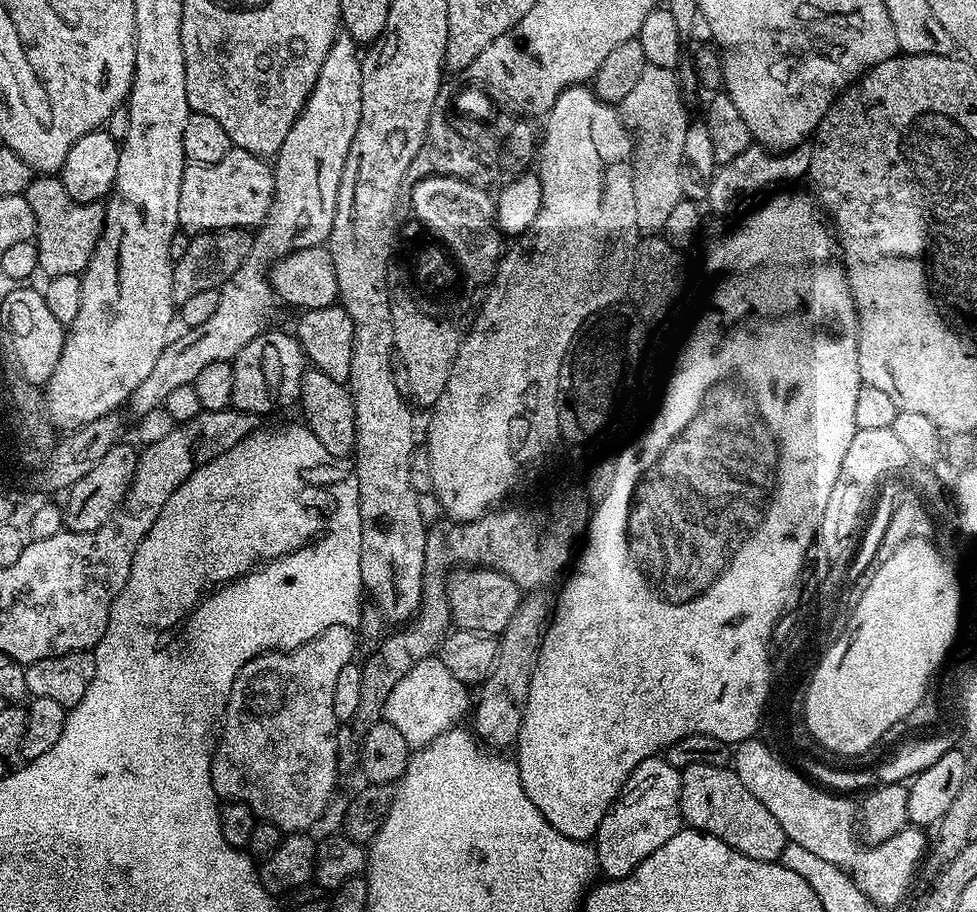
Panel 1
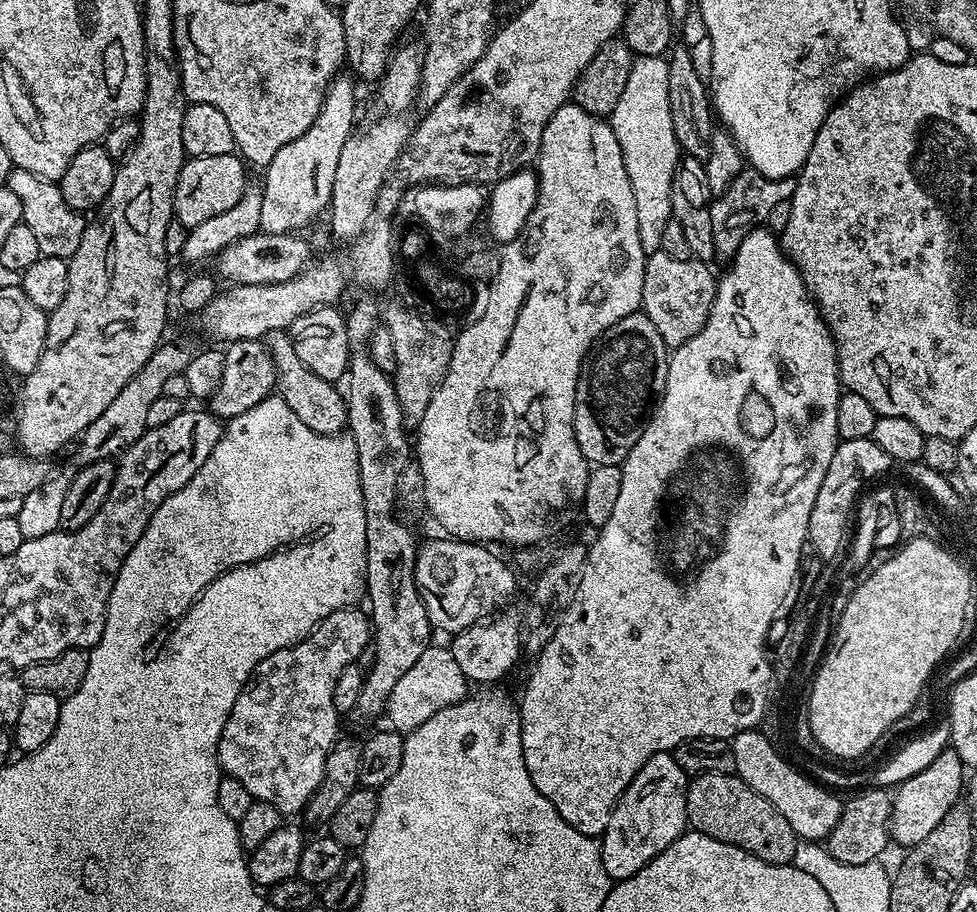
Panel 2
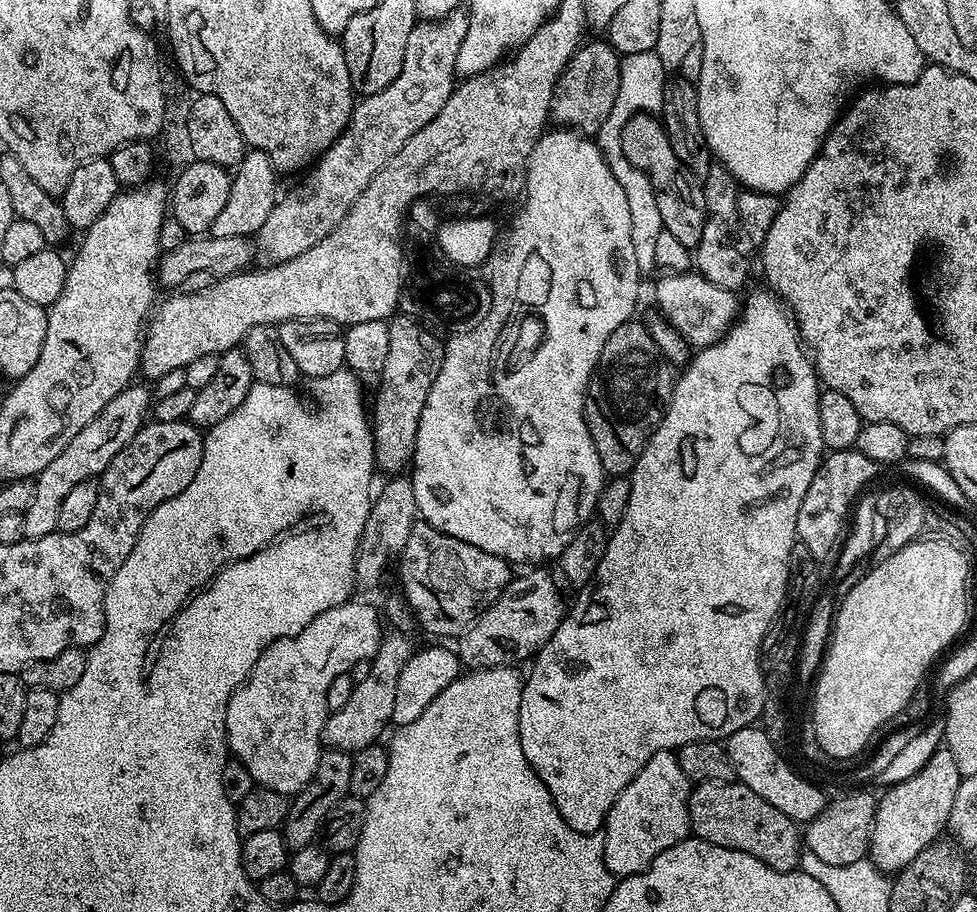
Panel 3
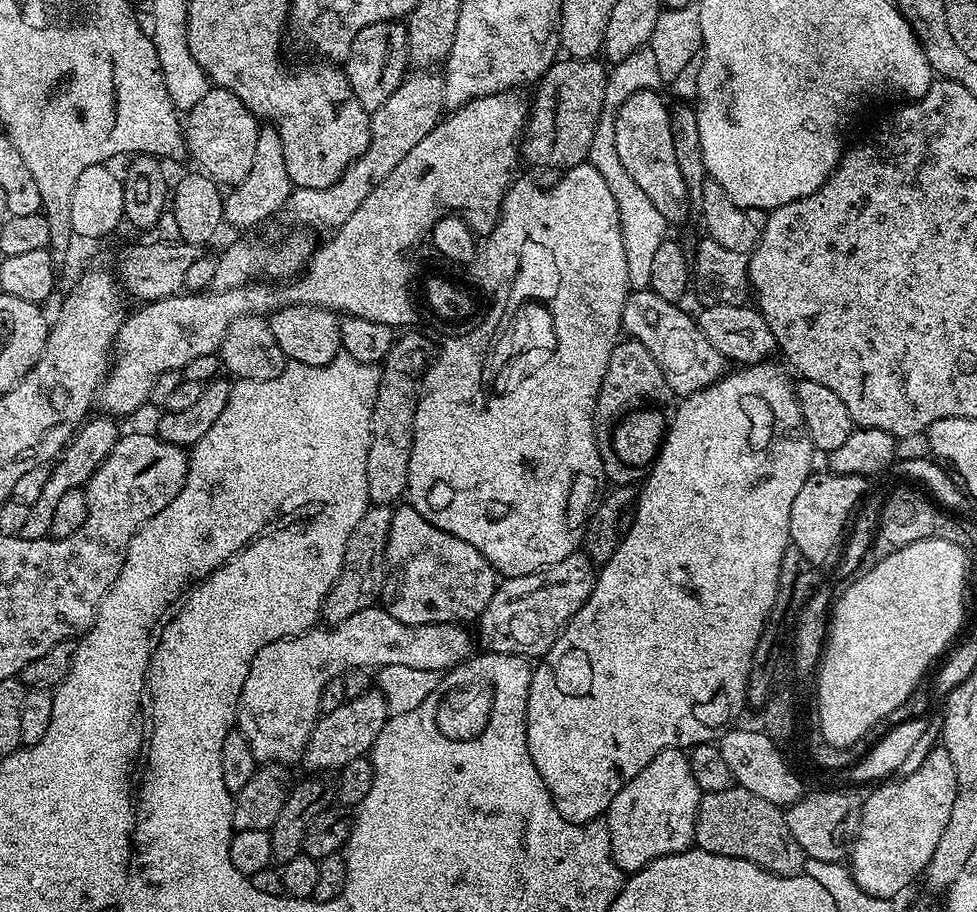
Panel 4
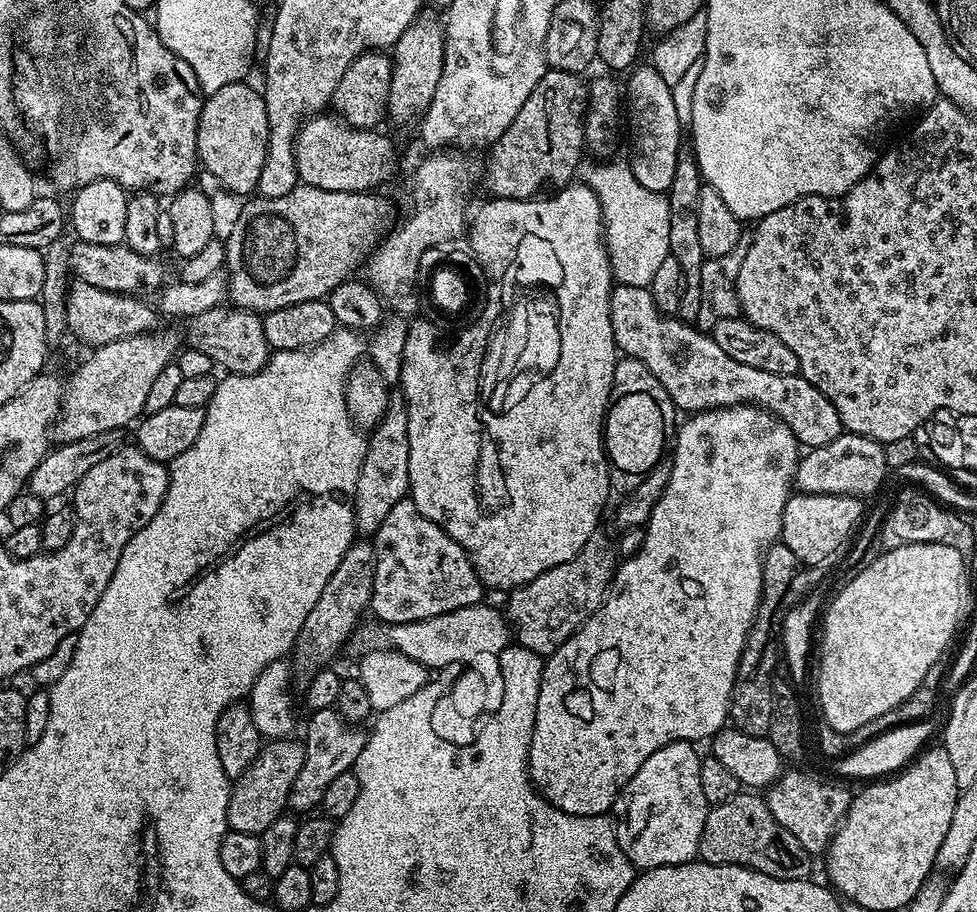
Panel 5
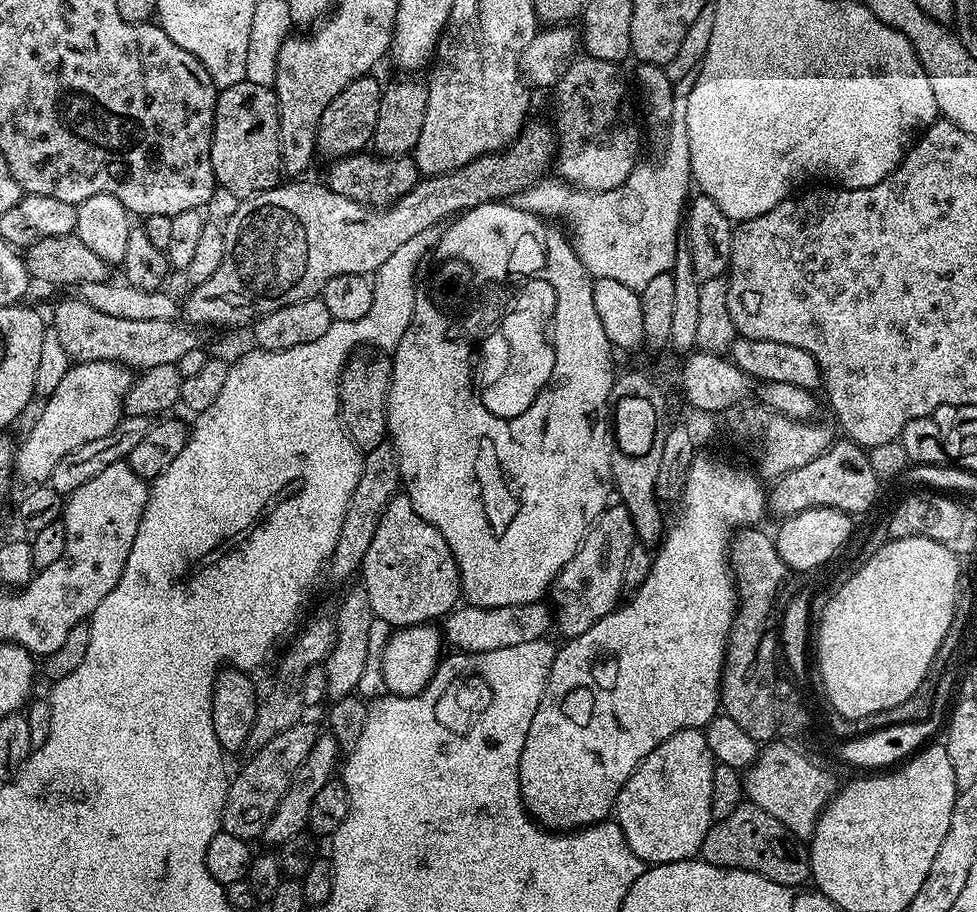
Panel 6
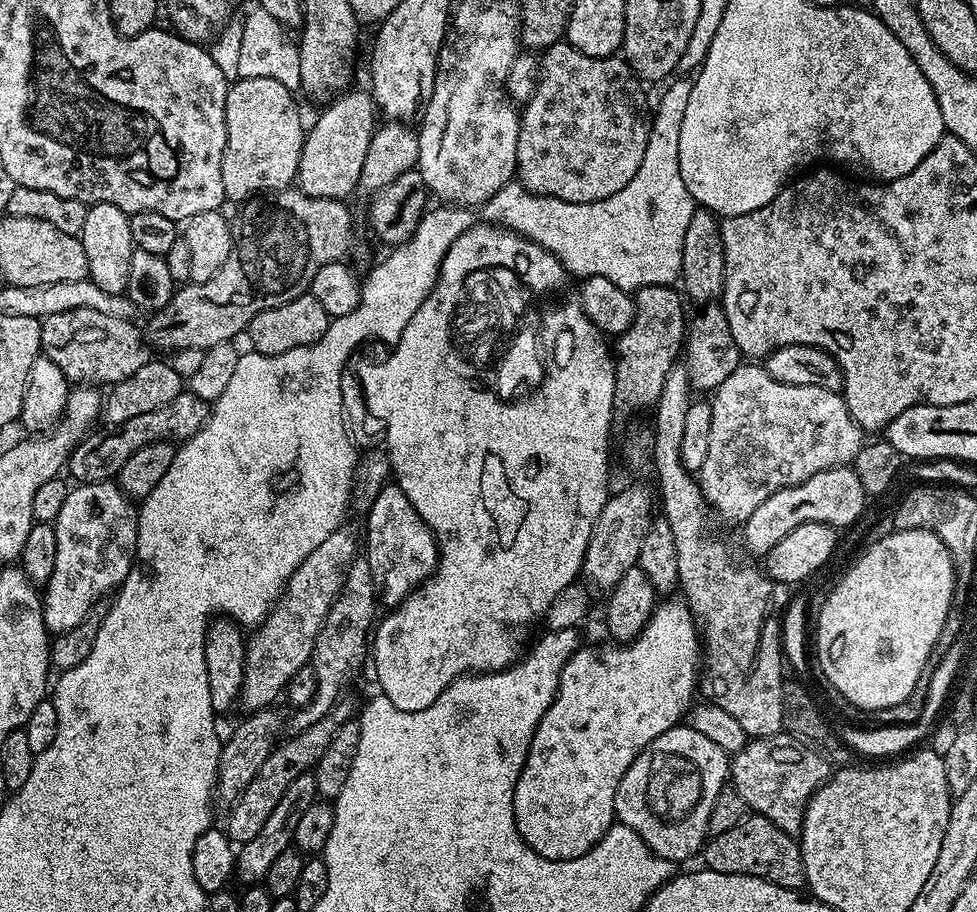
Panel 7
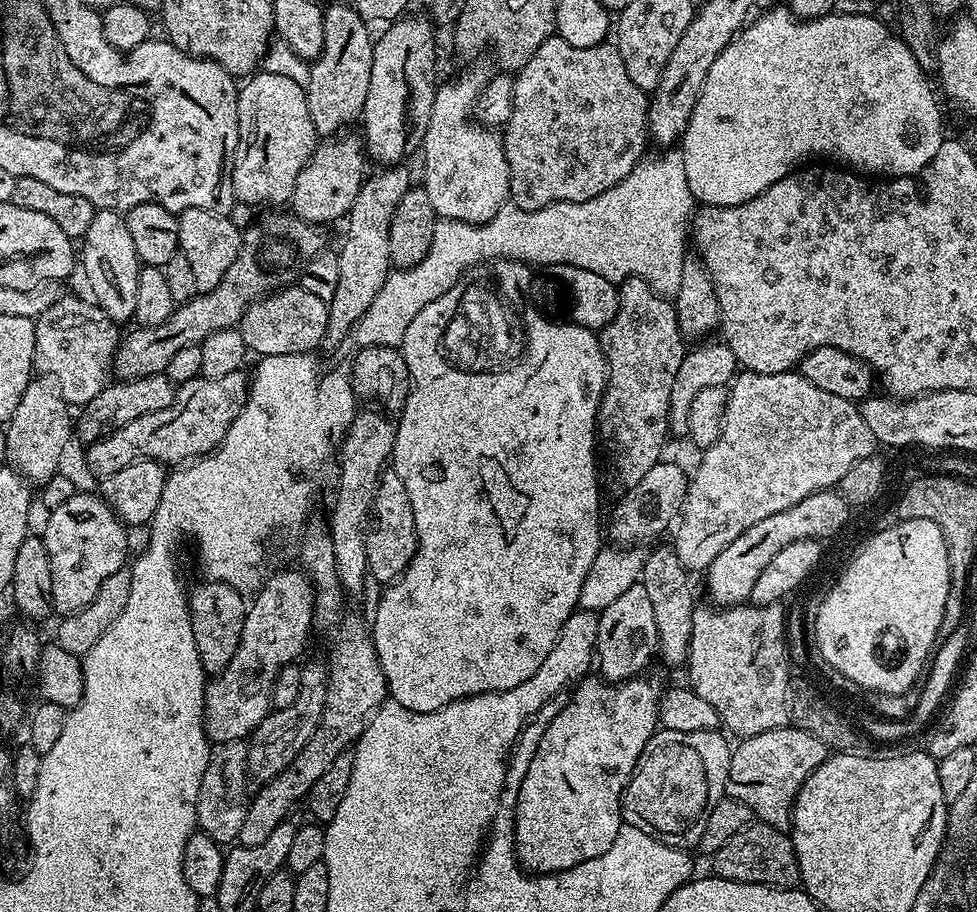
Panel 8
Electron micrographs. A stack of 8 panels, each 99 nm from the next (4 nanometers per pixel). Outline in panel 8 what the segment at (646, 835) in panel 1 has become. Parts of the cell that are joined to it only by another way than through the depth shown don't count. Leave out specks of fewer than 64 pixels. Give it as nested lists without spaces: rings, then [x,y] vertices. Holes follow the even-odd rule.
[[[660,730],[646,742],[624,790],[622,820],[671,848],[699,845],[710,810],[725,799],[732,748],[727,735]]]

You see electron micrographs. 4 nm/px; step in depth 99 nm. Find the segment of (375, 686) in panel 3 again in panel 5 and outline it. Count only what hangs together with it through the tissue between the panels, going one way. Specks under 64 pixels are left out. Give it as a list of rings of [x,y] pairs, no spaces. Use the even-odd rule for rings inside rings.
[[[335,708],[318,710],[307,717],[308,729],[302,735],[304,745],[304,761],[302,770],[298,770],[298,778],[294,778],[294,786],[290,786],[288,808],[296,814],[308,814],[322,802],[322,794],[326,794],[326,786],[338,778],[338,774],[355,769],[358,754],[362,754],[366,739],[365,729],[355,723],[343,720]]]

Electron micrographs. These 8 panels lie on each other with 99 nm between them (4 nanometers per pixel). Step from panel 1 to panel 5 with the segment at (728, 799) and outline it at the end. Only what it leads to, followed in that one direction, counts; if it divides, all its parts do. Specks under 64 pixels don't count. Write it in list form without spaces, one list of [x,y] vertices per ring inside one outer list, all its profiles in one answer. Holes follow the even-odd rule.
[[[742,790],[734,798],[709,807],[706,814],[706,826],[702,826],[698,856],[705,864],[733,864],[779,880],[806,880],[813,875],[813,853],[807,852],[802,846],[802,842],[798,842],[798,838],[794,838],[794,834],[790,834],[790,830],[786,830],[775,820],[774,814],[770,814],[767,799],[752,790]]]

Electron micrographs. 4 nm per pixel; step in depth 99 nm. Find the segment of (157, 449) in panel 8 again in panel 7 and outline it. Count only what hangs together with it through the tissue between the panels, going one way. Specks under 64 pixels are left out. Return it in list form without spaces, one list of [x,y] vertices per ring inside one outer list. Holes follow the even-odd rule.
[[[190,391],[181,392],[170,406],[162,406],[158,410],[150,410],[150,414],[138,414],[138,418],[130,418],[130,422],[115,425],[105,436],[89,434],[81,440],[80,445],[72,451],[66,465],[72,471],[71,479],[80,484],[97,484],[103,480],[111,481],[119,477],[122,466],[130,459],[134,450],[142,450],[142,446],[150,446],[150,442],[170,440],[183,442],[195,434],[208,418],[210,408],[202,398]]]

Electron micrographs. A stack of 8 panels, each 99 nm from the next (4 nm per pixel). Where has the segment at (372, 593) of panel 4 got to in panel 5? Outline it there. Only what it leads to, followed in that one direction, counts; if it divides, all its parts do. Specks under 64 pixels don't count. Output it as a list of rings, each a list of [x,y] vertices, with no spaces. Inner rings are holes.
[[[357,539],[342,554],[342,562],[338,562],[338,570],[330,574],[330,582],[322,590],[318,602],[314,602],[314,610],[306,614],[306,622],[302,622],[302,630],[296,639],[296,646],[290,653],[292,679],[297,689],[308,687],[310,678],[318,669],[325,667],[328,660],[347,640],[353,639],[360,615],[369,611],[372,603],[372,587],[374,586],[374,566],[376,565],[376,549],[367,539]]]

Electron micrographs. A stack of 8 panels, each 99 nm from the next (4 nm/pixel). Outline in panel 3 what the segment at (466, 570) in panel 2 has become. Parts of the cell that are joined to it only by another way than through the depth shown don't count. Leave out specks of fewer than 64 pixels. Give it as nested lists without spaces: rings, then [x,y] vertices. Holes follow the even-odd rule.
[[[423,522],[410,530],[399,563],[402,595],[415,623],[436,636],[453,638],[463,634],[498,599],[514,576],[507,560],[486,554],[486,550],[478,550],[478,546],[447,536]]]

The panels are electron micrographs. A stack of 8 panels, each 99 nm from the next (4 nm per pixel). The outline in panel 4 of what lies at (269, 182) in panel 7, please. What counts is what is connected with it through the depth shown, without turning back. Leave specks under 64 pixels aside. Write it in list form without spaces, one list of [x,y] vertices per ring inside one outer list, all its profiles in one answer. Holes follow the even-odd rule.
[[[212,86],[202,102],[187,109],[182,136],[186,141],[186,148],[188,144],[189,154],[201,164],[197,165],[204,175],[212,177],[221,186],[231,186],[242,182],[242,178],[250,174],[261,127],[261,121],[253,116],[250,109],[229,88]]]

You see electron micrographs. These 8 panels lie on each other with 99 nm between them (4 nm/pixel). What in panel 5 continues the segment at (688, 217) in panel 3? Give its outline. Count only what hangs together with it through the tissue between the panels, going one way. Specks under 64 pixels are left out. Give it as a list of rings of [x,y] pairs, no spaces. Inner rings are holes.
[[[644,62],[627,73],[626,128],[632,131],[632,148],[636,153],[630,159],[630,167],[638,183],[646,190],[667,193],[670,182],[674,182],[674,166],[678,166],[680,140],[680,108],[676,105],[673,85],[662,79],[662,74]]]

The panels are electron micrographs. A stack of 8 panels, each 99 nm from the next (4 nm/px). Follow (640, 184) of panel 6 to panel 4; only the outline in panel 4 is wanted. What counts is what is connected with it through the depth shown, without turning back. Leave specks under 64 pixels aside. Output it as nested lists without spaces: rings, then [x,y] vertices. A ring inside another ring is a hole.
[[[645,46],[634,50],[634,54],[622,58],[622,62],[612,64],[608,68],[608,81],[604,91],[604,112],[600,116],[600,125],[594,130],[594,138],[592,139],[587,158],[587,163],[592,164],[594,170],[598,170],[598,174],[602,174],[602,178],[606,178],[606,186],[610,186],[610,194],[614,194],[614,198],[618,202],[618,218],[620,219],[620,229],[622,230],[622,242],[626,246],[628,282],[636,290],[648,288],[652,264],[654,263],[654,253],[658,251],[658,246],[662,246],[662,242],[666,238],[666,232],[664,232],[666,231],[666,225],[662,214],[658,214],[658,209],[655,208],[654,202],[650,202],[650,198],[646,198],[646,193],[634,183],[634,178],[630,178],[630,174],[626,174],[626,169],[622,167],[622,162],[618,162],[618,150],[614,142],[614,122],[616,121],[616,111],[622,106],[622,102],[626,102],[626,98],[630,98],[630,94],[638,94],[638,90],[656,90],[661,87],[661,84],[658,66],[654,59],[654,50],[650,47]]]

